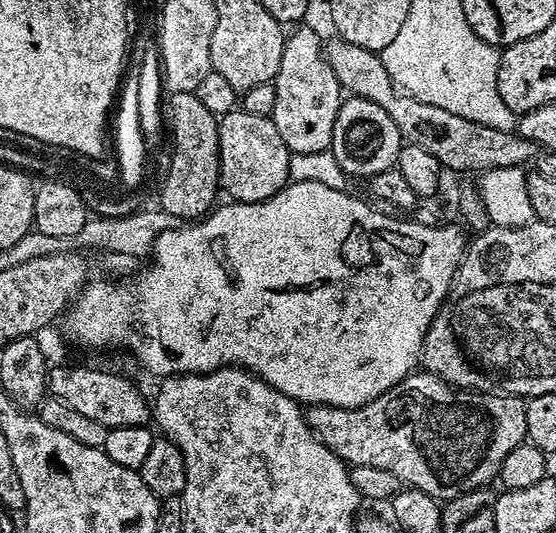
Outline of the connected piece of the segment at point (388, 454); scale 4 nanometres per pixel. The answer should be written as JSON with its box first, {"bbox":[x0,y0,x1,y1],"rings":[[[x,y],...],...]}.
{"bbox":[305,369,526,501],"rings":[[[423,369],[406,375],[402,383],[393,385],[381,393],[381,397],[365,405],[311,405],[306,408],[305,418],[316,439],[320,439],[344,463],[351,467],[372,467],[393,473],[400,484],[416,487],[434,499],[450,501],[458,495],[486,488],[487,482],[498,476],[501,461],[505,461],[508,453],[526,440],[526,408],[524,396],[453,387],[441,376]]]}

